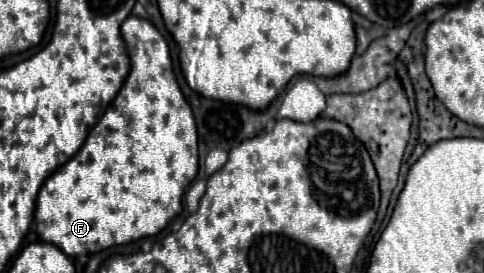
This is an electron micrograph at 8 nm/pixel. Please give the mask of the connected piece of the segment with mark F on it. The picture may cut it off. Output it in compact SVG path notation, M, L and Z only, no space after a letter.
M128 16L120 30L132 62L130 74L104 116L90 130L82 148L42 184L36 200L38 234L42 240L58 244L68 256L94 254L116 244L128 244L140 236L154 236L180 214L184 192L198 172L196 122L178 88L164 36L150 20L138 16Z

